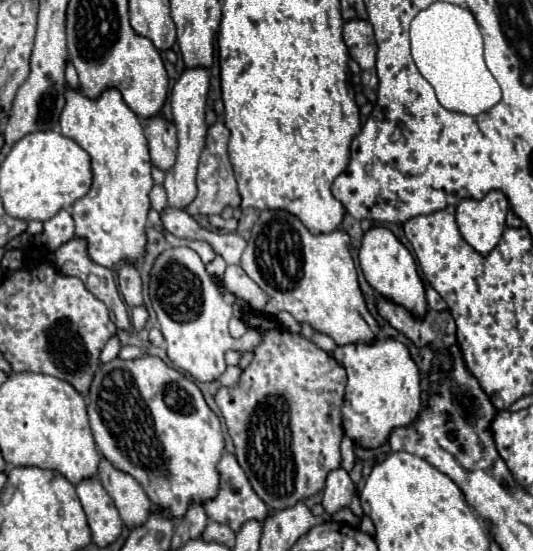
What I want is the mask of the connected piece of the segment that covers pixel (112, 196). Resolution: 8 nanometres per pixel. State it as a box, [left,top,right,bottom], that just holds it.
[60,88,154,268]

